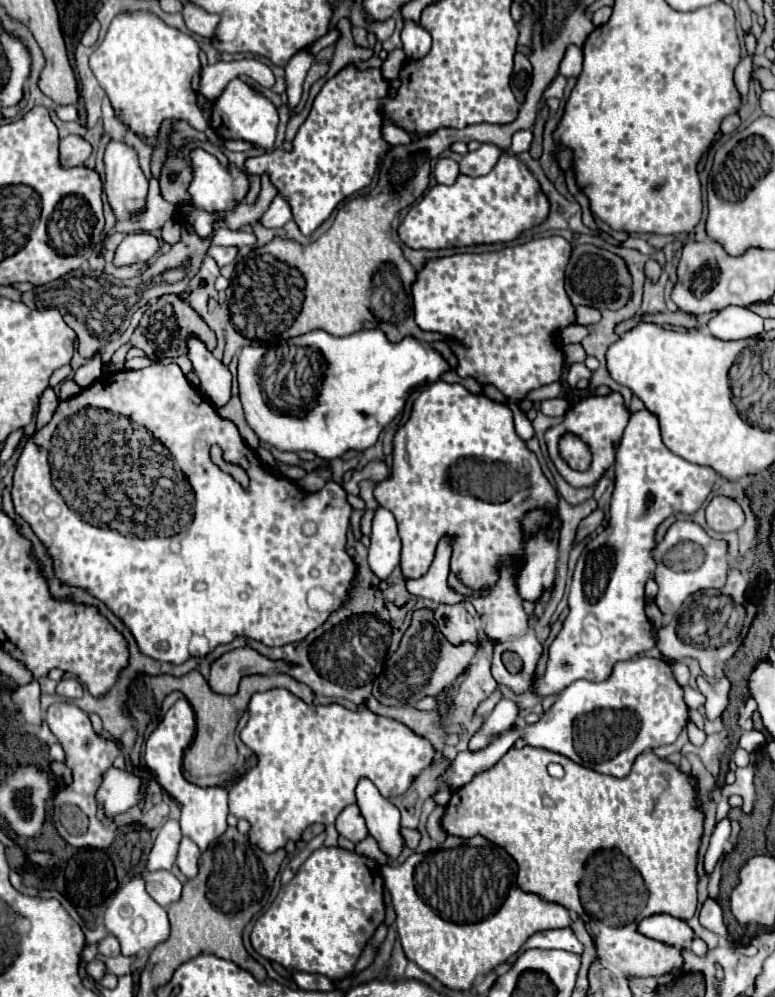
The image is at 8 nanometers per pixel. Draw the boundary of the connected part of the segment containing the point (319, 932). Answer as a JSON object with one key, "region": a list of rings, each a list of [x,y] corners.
{"region":[[[341,847],[317,849],[295,873],[295,877],[281,887],[269,911],[265,911],[251,933],[251,943],[259,955],[269,961],[281,963],[289,971],[319,973],[333,981],[349,977],[375,929],[385,919],[383,905],[383,879],[379,865],[363,855],[345,851]]]}

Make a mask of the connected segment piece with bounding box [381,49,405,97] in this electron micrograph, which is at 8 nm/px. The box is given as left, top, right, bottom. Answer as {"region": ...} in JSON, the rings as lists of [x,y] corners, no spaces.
{"region":[[[395,49],[395,51],[391,51],[389,53],[389,57],[387,57],[387,61],[383,63],[383,73],[385,73],[385,81],[389,83],[389,97],[395,97],[397,95],[397,89],[399,89],[399,85],[401,85],[401,81],[399,81],[399,71],[401,71],[401,67],[403,67],[403,63],[405,63],[405,53],[403,53],[403,49]]]}

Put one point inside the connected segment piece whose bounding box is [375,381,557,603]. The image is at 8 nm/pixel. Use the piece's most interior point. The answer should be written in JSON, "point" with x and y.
{"point":[447,422]}

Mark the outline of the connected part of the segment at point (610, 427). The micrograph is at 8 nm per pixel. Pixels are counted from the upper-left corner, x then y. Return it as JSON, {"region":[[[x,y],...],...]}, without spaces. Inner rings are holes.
{"region":[[[611,393],[607,397],[599,397],[599,395],[585,395],[581,399],[575,399],[571,403],[571,407],[567,409],[563,421],[555,427],[551,427],[547,433],[545,433],[545,443],[547,443],[547,449],[549,449],[549,457],[551,461],[555,463],[557,471],[563,475],[563,479],[573,485],[573,487],[591,487],[595,485],[605,473],[607,469],[613,465],[615,461],[615,451],[613,451],[613,445],[621,439],[621,433],[623,429],[627,427],[629,423],[629,415],[631,411],[627,409],[625,405],[625,399],[621,393]],[[565,431],[571,431],[571,433],[577,433],[591,449],[593,449],[593,465],[589,471],[585,473],[577,473],[573,469],[569,469],[569,465],[565,465],[565,461],[561,461],[559,453],[557,453],[557,441],[561,437],[561,433]]]}

